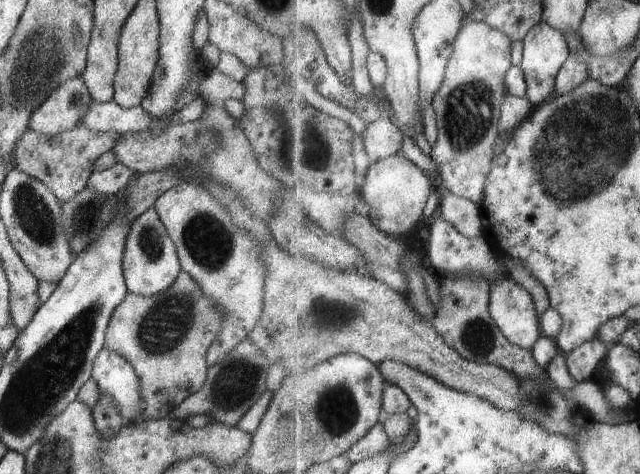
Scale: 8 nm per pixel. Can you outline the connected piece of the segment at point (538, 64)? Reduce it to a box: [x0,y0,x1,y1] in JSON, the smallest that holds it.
[521,21,570,109]

